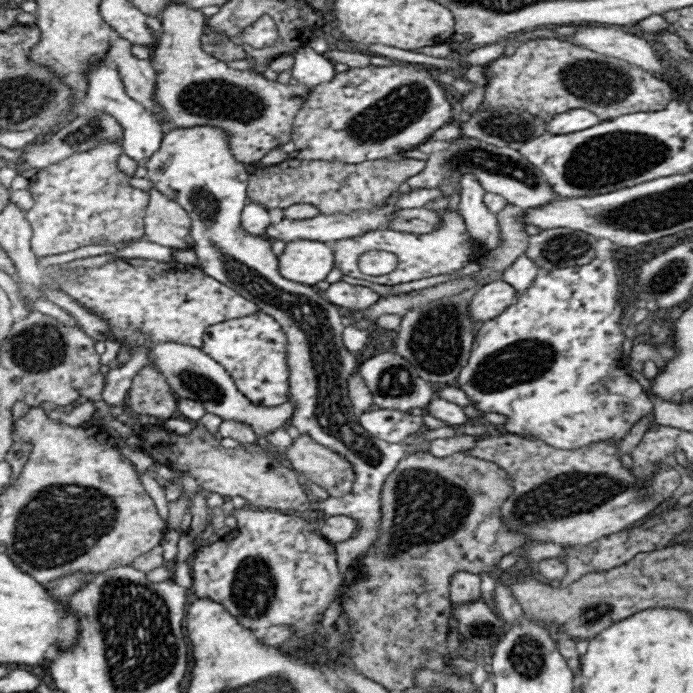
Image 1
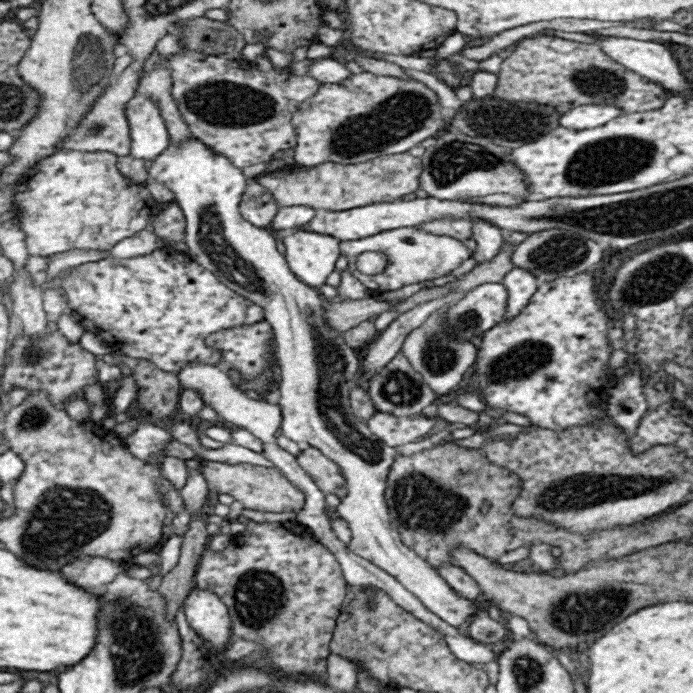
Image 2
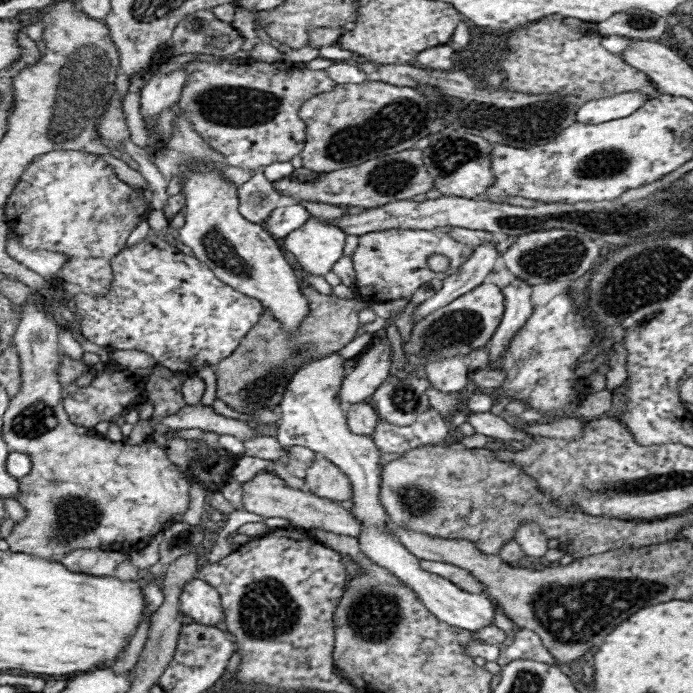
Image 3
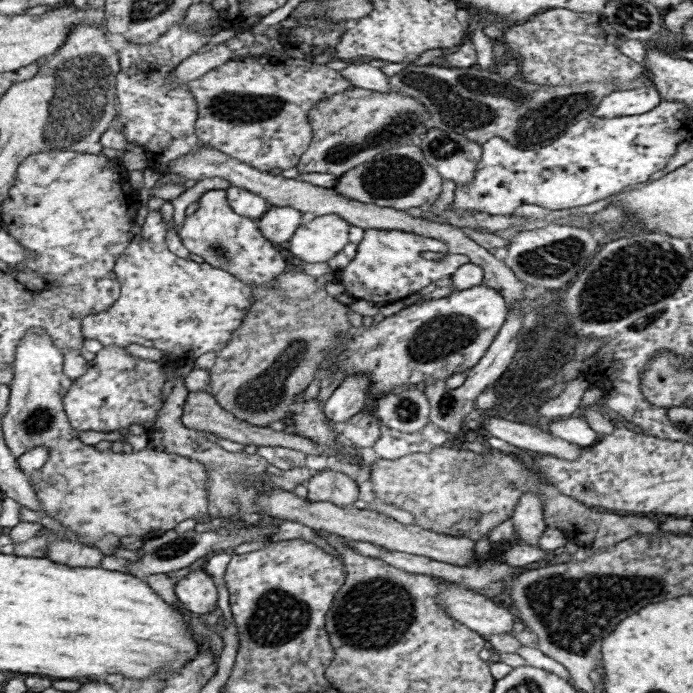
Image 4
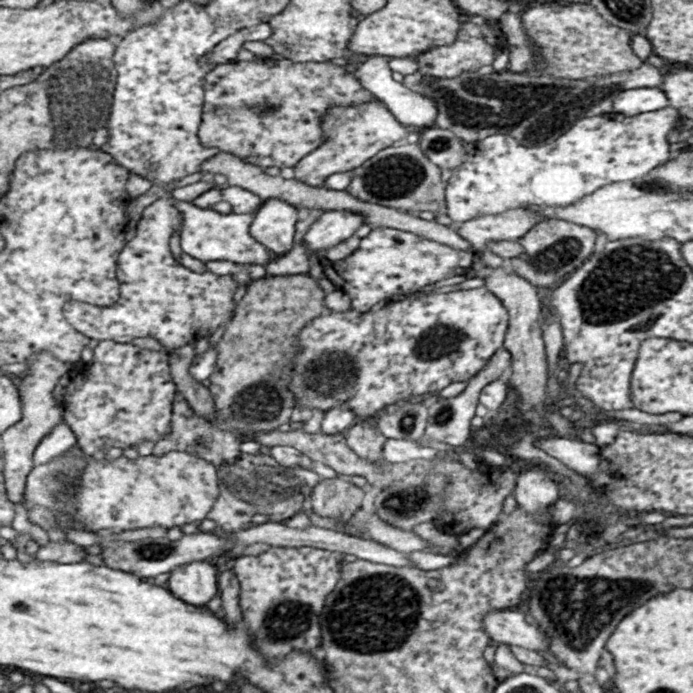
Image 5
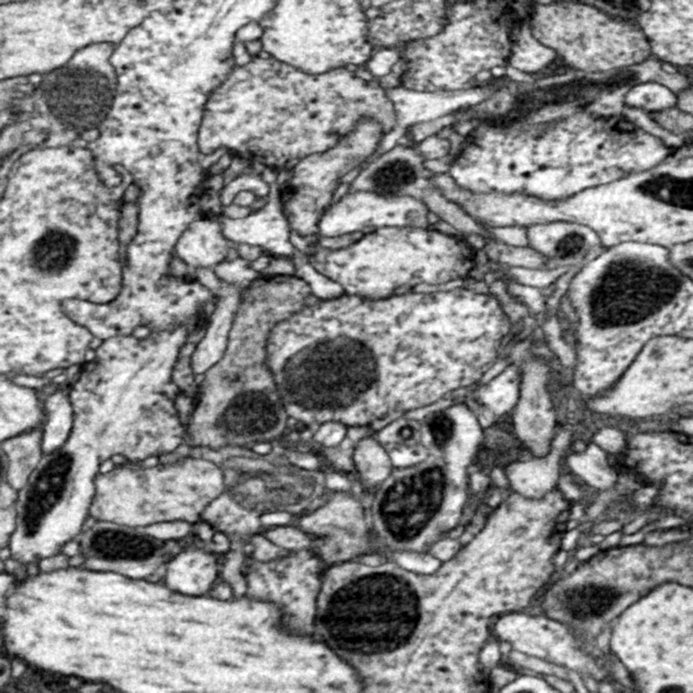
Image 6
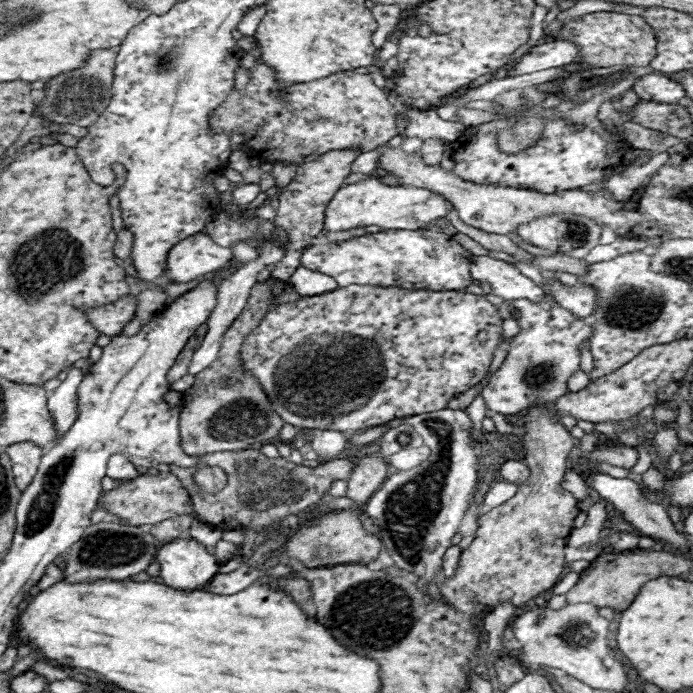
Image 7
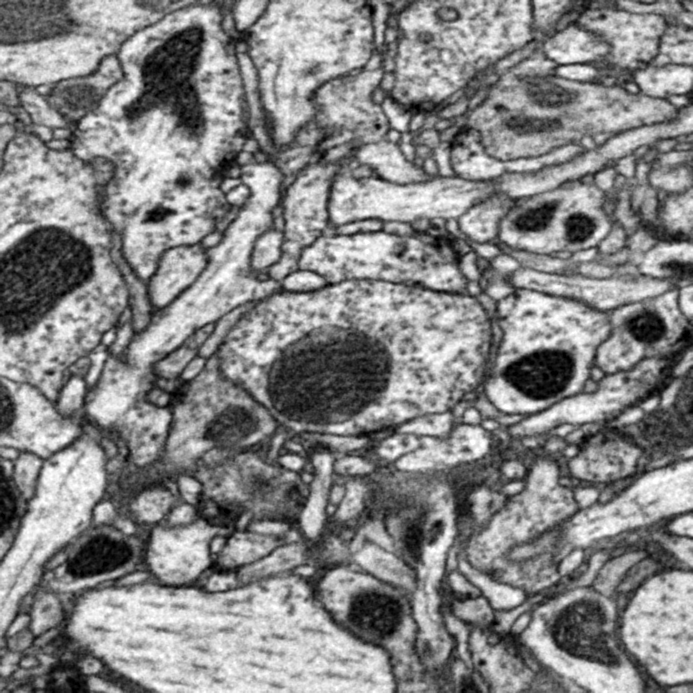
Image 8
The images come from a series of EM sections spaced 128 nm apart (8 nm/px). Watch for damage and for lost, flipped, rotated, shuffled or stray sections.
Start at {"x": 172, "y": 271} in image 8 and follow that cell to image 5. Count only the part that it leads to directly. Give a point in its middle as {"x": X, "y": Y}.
{"x": 207, "y": 235}

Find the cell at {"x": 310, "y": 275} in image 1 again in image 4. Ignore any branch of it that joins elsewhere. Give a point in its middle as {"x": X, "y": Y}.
{"x": 319, "y": 239}

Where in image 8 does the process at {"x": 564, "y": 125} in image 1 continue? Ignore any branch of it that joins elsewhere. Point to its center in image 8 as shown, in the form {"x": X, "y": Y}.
{"x": 660, "y": 81}

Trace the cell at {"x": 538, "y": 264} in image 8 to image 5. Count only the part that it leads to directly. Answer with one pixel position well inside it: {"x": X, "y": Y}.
{"x": 400, "y": 177}

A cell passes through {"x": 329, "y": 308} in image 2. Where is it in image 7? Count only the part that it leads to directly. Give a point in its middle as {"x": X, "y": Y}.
{"x": 225, "y": 410}

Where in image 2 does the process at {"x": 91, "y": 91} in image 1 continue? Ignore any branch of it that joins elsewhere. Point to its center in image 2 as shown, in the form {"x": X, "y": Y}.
{"x": 149, "y": 138}

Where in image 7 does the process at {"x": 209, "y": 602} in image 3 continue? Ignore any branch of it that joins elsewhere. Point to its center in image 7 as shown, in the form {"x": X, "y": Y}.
{"x": 185, "y": 563}

